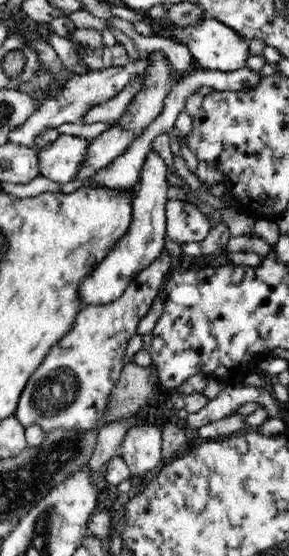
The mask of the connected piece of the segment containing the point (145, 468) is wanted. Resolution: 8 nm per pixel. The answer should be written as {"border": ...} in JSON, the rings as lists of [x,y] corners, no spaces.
{"border":[[[136,422],[127,430],[115,456],[125,460],[130,469],[130,481],[132,478],[141,480],[162,462],[162,426]]]}

